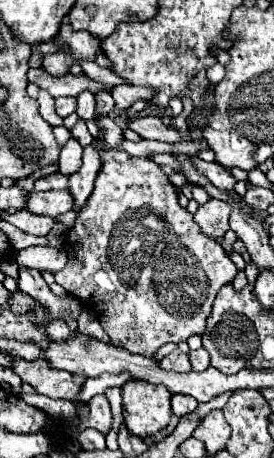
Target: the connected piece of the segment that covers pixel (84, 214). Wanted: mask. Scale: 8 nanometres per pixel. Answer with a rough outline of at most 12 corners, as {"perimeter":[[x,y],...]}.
{"perimeter":[[108,116],[54,276],[110,344],[204,332],[238,268]]}

